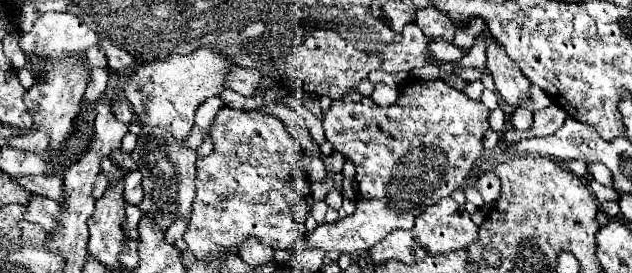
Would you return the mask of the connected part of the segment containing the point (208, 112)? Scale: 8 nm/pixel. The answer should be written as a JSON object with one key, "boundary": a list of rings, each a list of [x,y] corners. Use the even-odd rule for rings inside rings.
{"boundary":[[[209,98],[205,100],[203,106],[199,106],[197,110],[197,116],[195,116],[195,124],[193,124],[193,130],[191,130],[191,136],[185,140],[185,146],[195,150],[203,138],[209,134],[211,130],[211,124],[213,124],[213,118],[217,114],[217,110],[223,106],[223,100],[221,98]]]}

